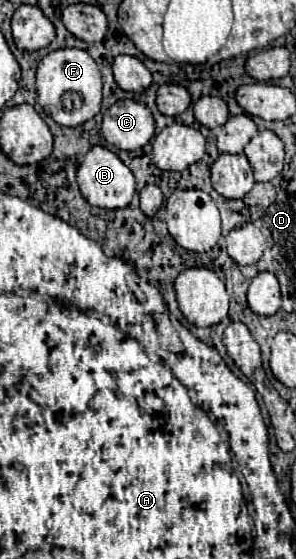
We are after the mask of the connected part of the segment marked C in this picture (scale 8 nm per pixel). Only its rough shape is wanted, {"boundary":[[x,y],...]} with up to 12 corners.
{"boundary":[[121,100],[103,114],[109,144],[135,152],[153,138],[143,104]]}

